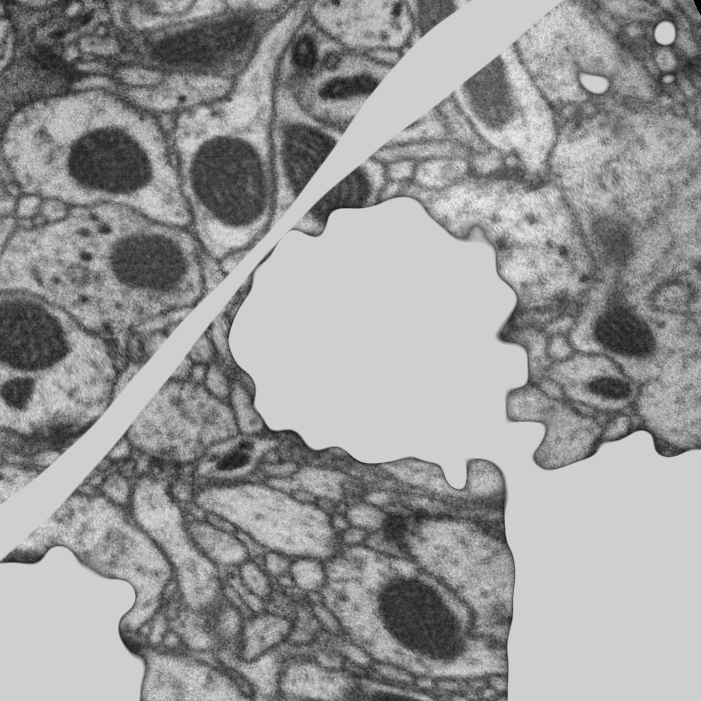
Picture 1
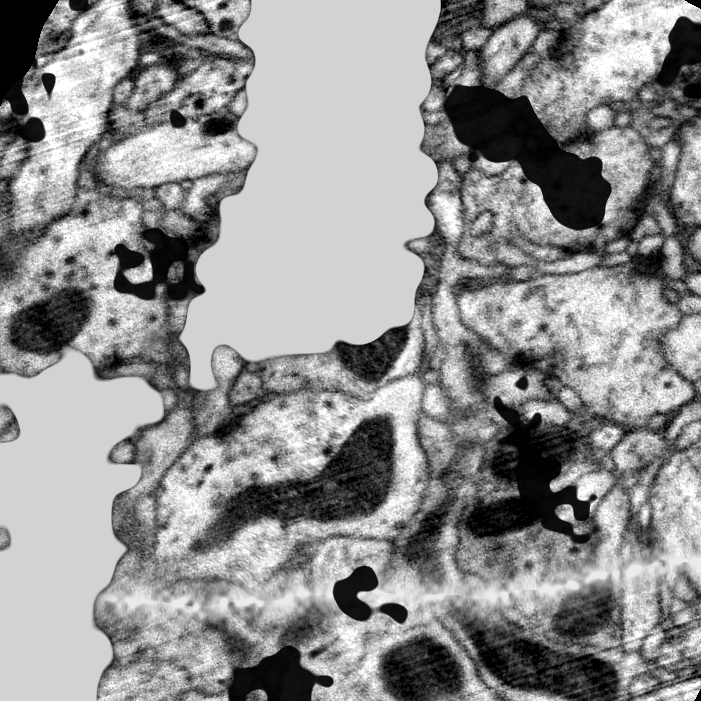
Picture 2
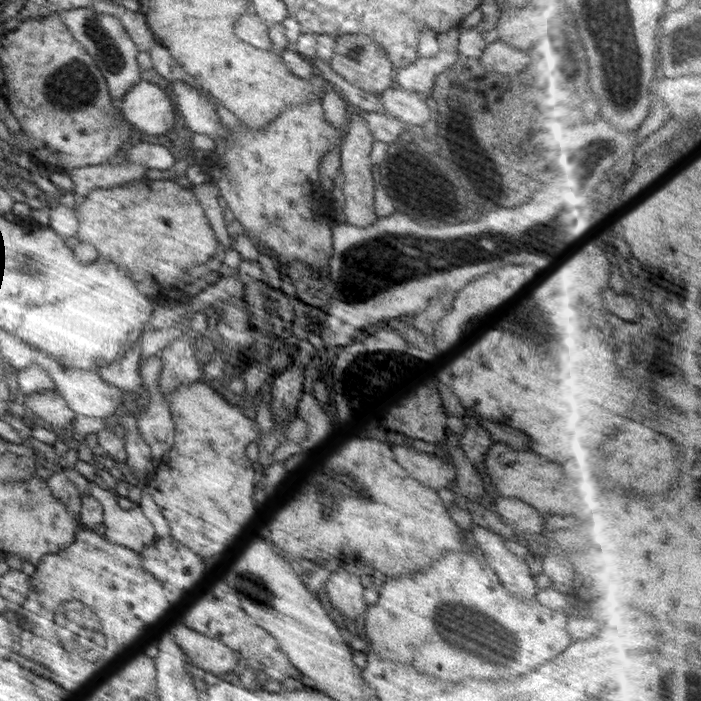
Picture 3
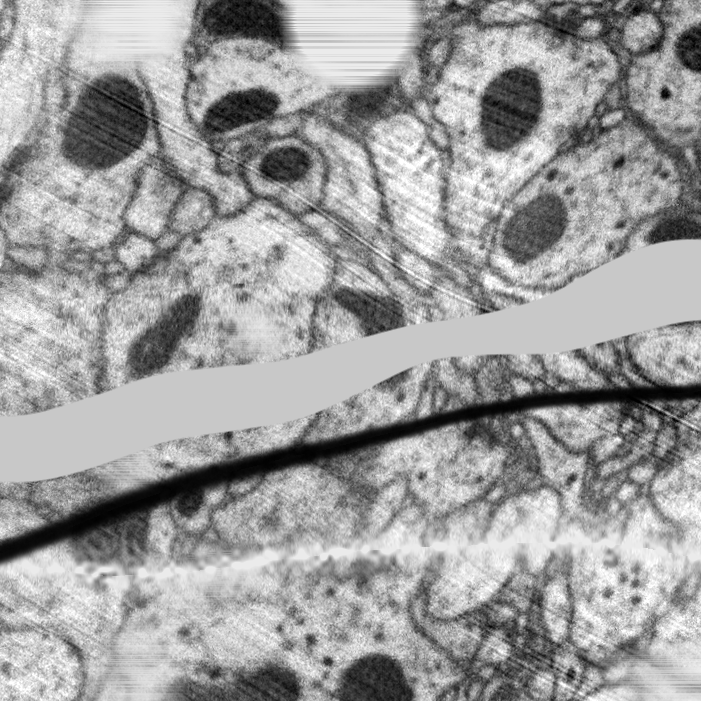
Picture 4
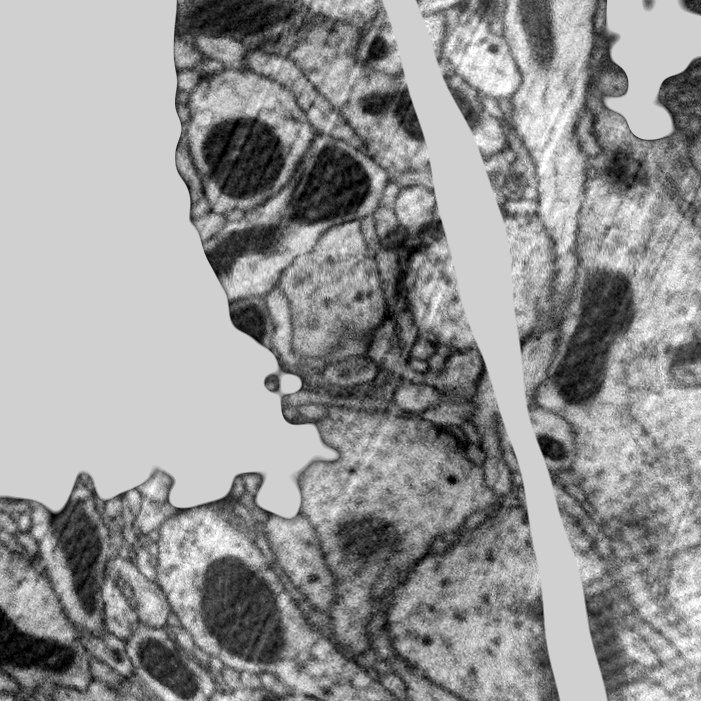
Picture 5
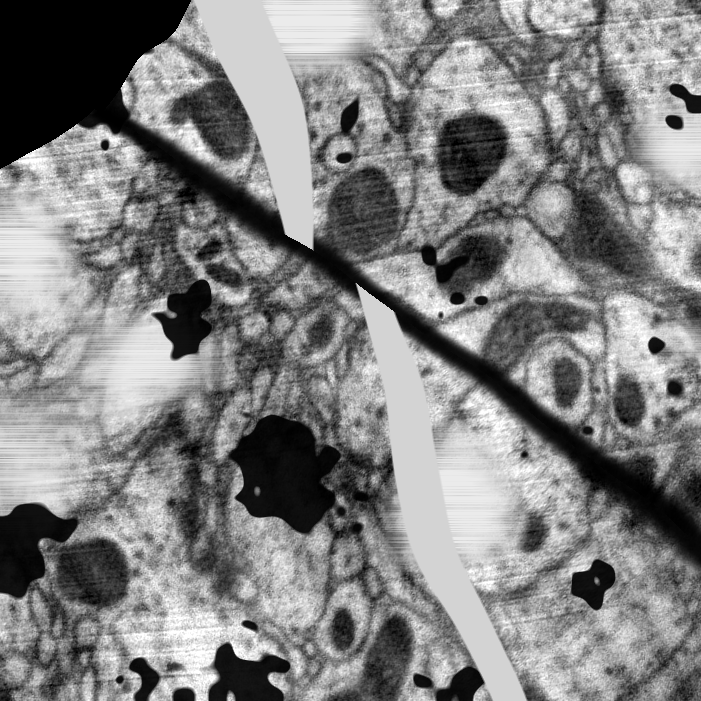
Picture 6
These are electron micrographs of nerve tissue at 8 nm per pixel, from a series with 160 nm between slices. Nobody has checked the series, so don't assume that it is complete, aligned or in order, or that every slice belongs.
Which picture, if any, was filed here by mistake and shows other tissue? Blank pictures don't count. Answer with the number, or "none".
none

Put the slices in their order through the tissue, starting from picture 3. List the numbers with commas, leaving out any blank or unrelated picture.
3, 2, 4, 6, 1, 5

